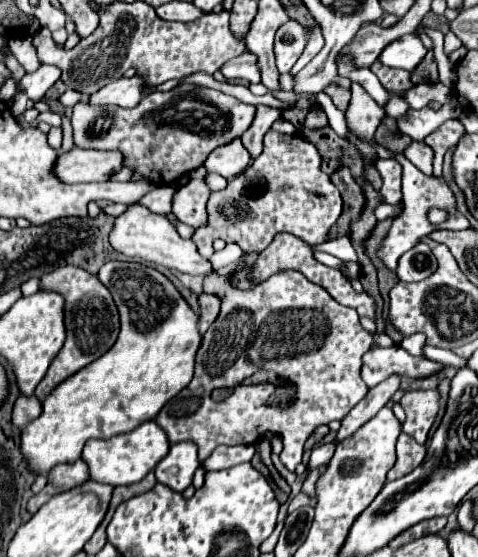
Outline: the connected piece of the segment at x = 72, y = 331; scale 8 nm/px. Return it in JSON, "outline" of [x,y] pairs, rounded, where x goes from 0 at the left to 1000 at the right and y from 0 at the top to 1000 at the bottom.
{"outline":[[[153,476],[119,479],[115,487],[94,490],[86,497],[86,522],[115,522],[136,537],[136,594],[140,594],[140,609],[128,630],[119,634],[94,677],[73,698],[73,709],[82,716],[94,716],[111,695],[119,695],[144,673],[161,670],[165,662],[174,662],[178,655],[186,655],[190,648],[199,648],[203,641],[211,641],[236,623],[249,601],[249,562],[245,562],[232,526],[207,504],[207,497]]]}

